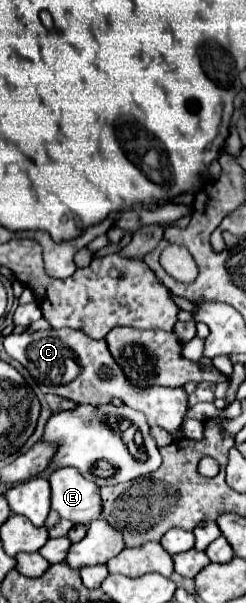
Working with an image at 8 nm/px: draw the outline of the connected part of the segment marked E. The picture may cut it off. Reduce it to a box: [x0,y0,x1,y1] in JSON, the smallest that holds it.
[49,468,101,524]

